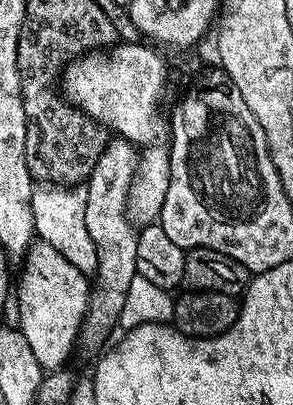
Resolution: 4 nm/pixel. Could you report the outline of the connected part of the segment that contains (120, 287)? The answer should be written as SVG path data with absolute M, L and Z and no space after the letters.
M123 139L109 140L86 182L83 227L88 233L91 248L96 248L96 281L94 277L88 310L80 328L79 352L99 354L109 344L108 336L118 329L127 291L130 290L131 280L137 275L138 229L128 218L130 183L136 174L137 160L138 149L132 142Z

